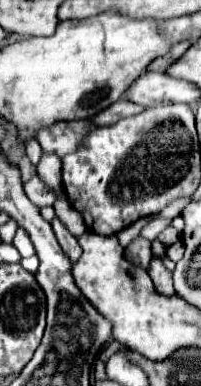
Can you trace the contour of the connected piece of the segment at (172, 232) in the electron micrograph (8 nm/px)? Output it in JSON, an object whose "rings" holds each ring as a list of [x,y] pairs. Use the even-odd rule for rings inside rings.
{"rings":[[[169,226],[158,236],[158,240],[168,248],[180,240],[180,233],[173,226]]]}

